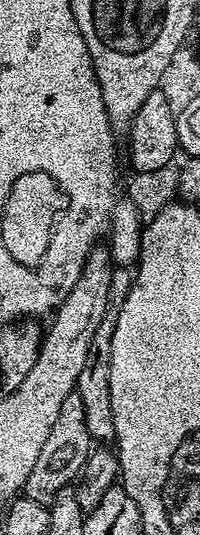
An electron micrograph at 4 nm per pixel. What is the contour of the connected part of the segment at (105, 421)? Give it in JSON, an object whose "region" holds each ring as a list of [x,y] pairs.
{"region":[[[114,267],[111,272],[109,284],[109,302],[107,303],[105,315],[93,334],[93,340],[86,354],[85,366],[81,366],[81,373],[75,383],[76,392],[81,396],[82,406],[85,407],[85,424],[89,429],[92,441],[99,444],[107,444],[115,439],[115,427],[112,422],[112,398],[109,391],[109,362],[112,360],[113,330],[117,326],[117,317],[121,306],[131,289],[134,280],[132,271],[128,268]]]}

